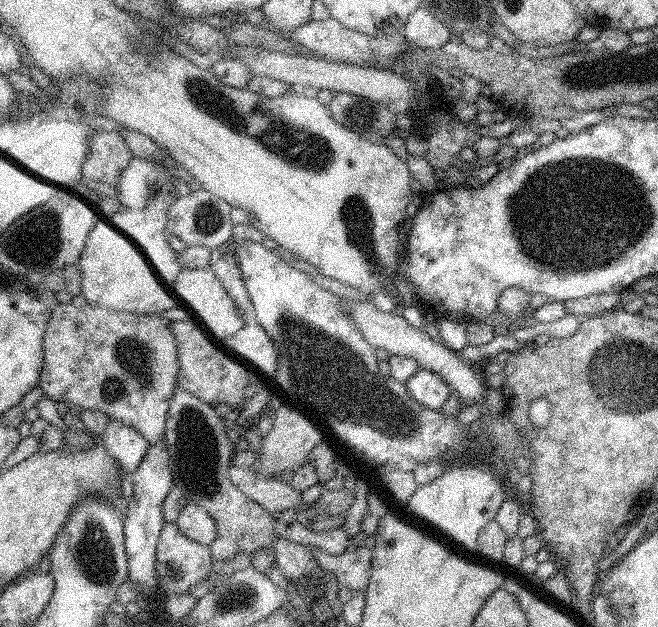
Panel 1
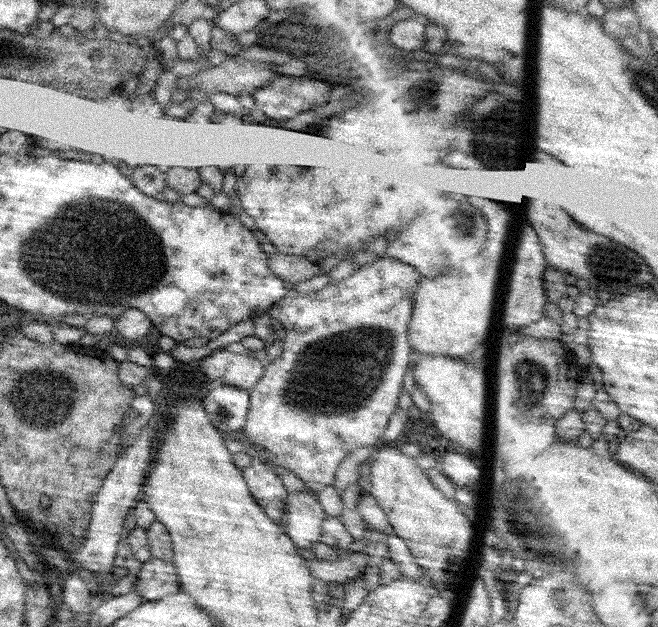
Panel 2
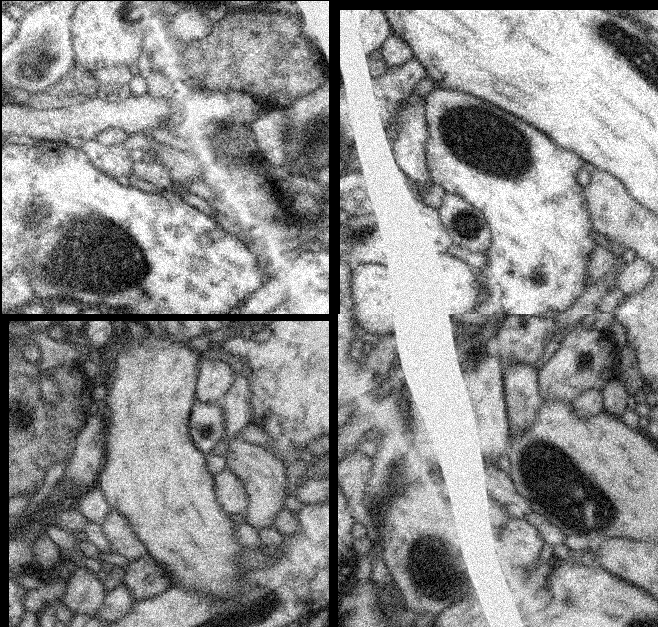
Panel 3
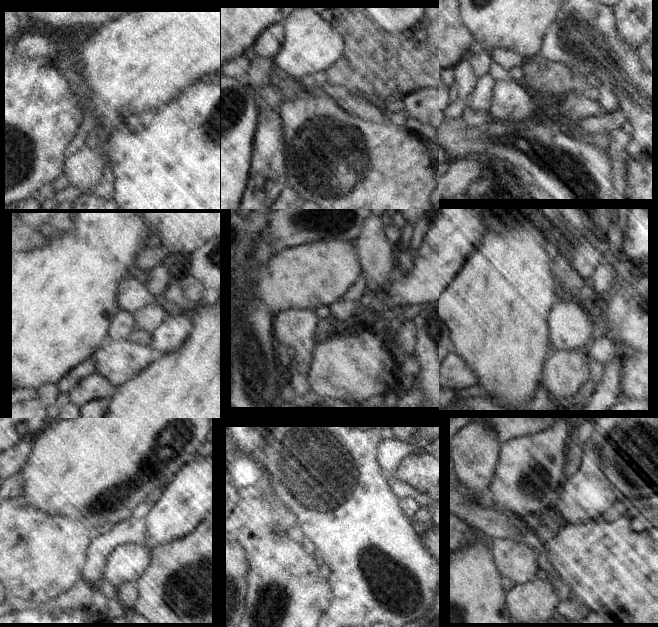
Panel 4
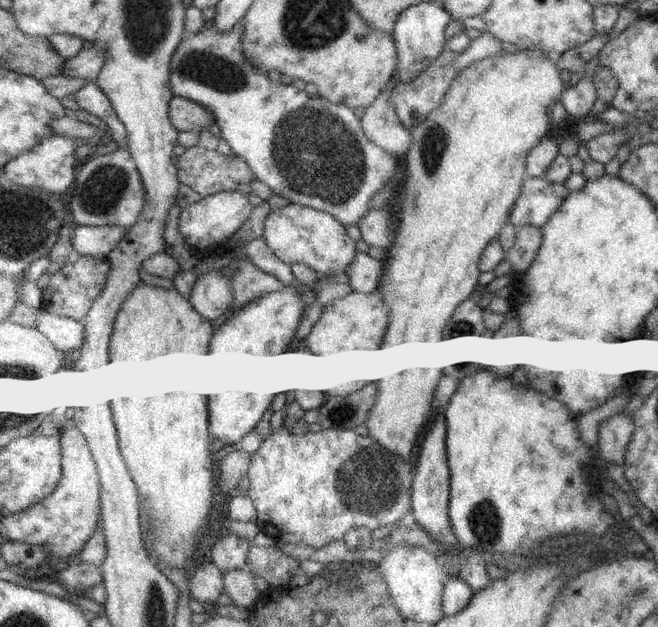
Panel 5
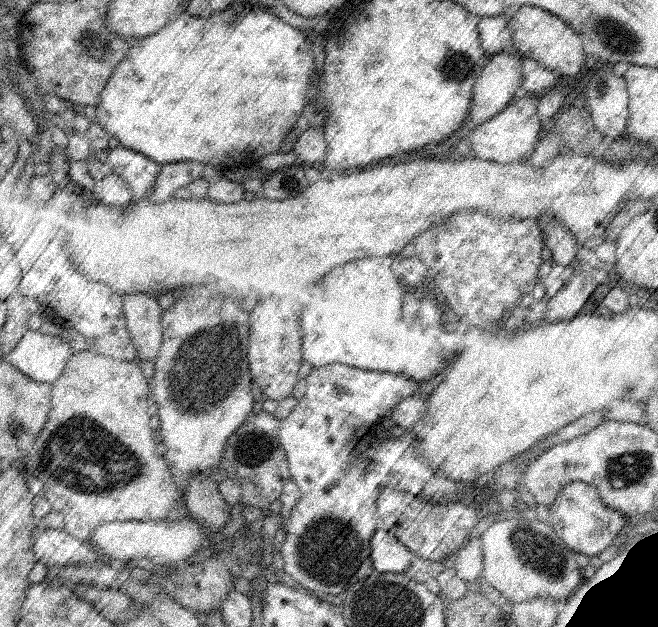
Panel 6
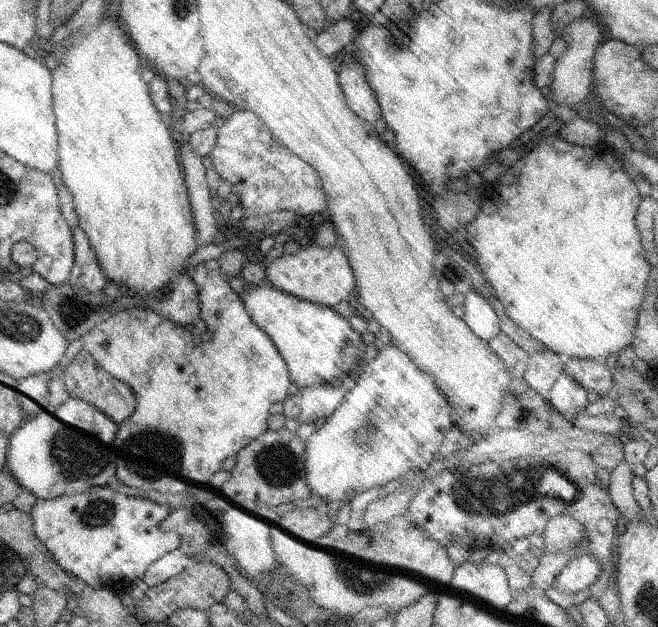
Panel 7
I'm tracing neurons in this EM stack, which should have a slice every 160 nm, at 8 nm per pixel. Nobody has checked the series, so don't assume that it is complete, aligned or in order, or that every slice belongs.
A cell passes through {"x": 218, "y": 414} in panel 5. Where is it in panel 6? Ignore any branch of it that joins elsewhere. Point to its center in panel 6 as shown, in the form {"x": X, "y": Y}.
{"x": 331, "y": 336}

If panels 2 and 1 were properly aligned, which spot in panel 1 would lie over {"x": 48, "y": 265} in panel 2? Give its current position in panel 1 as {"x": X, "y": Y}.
{"x": 612, "y": 240}

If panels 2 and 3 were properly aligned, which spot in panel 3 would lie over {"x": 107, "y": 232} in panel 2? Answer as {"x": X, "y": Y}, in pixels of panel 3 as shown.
{"x": 87, "y": 215}

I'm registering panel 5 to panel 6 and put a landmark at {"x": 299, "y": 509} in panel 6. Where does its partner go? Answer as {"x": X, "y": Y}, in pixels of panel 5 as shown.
{"x": 163, "y": 186}

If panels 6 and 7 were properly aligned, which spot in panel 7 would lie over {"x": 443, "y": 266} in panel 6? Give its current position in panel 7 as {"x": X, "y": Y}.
{"x": 291, "y": 206}

